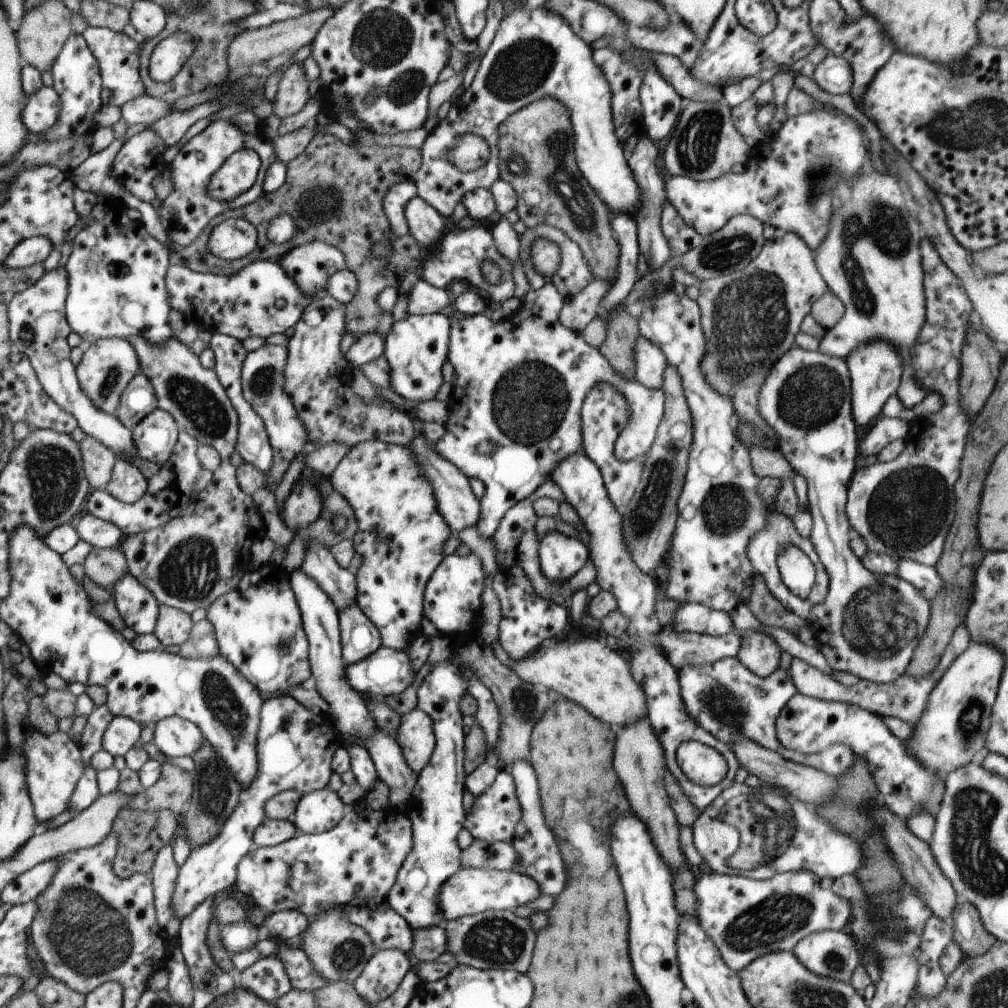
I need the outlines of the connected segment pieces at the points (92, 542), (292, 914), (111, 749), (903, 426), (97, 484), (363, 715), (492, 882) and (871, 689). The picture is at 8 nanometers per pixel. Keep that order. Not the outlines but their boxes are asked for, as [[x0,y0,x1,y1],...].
[[75,514,125,548],[263,910,307,942],[103,718,141,758],[859,418,911,460],[79,436,117,492],[289,568,375,736],[439,868,539,922],[789,624,971,726]]

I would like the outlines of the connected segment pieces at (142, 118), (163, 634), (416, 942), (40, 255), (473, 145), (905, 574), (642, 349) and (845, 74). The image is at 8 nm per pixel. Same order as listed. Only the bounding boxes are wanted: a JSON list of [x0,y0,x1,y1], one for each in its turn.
[[119,94,169,128],[153,606,193,646],[411,926,447,962],[5,234,57,270],[449,134,487,170],[895,558,941,600],[631,338,665,388],[813,54,853,96]]

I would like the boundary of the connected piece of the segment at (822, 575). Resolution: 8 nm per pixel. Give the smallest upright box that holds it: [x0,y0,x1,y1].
[747,510,829,622]

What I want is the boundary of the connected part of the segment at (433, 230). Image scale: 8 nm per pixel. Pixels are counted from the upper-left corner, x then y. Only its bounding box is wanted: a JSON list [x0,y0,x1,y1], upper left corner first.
[405,194,447,250]

